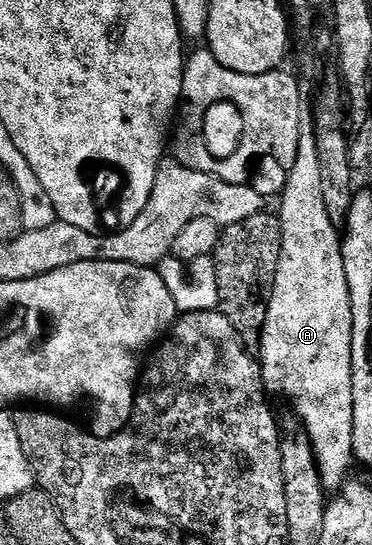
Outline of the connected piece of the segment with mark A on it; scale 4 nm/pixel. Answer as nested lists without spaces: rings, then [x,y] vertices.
[[[308,115],[301,116],[300,119],[300,135],[298,139],[298,159],[294,163],[294,167],[288,170],[288,182],[284,188],[284,192],[278,198],[278,216],[280,226],[282,227],[282,251],[280,252],[280,262],[278,263],[278,271],[274,279],[274,287],[272,288],[272,298],[268,304],[266,311],[266,323],[264,329],[260,333],[258,342],[258,364],[260,366],[260,375],[264,379],[264,388],[269,394],[281,393],[286,400],[292,401],[292,409],[296,412],[299,424],[307,433],[312,450],[316,456],[316,462],[320,468],[320,480],[324,483],[325,490],[339,491],[344,488],[349,480],[352,465],[354,466],[354,418],[353,418],[353,392],[351,390],[351,307],[350,307],[350,290],[346,283],[346,268],[343,267],[342,247],[341,247],[341,230],[330,219],[329,212],[326,211],[326,202],[322,199],[321,188],[321,164],[318,163],[318,151],[316,150],[316,142],[318,140],[315,131],[315,123],[313,118]]]

